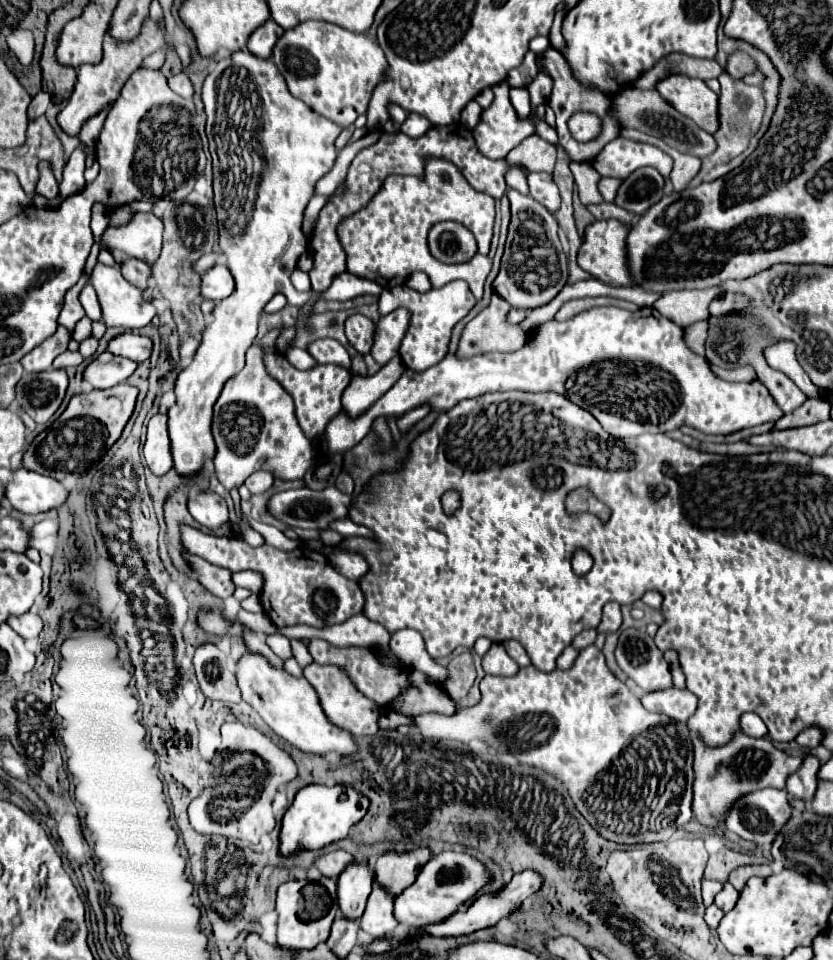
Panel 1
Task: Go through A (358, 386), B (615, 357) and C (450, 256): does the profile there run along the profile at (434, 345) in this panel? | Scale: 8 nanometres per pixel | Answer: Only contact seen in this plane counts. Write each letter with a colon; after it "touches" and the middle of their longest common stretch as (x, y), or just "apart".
A: touches (402, 361)
B: touches (427, 367)
C: apart

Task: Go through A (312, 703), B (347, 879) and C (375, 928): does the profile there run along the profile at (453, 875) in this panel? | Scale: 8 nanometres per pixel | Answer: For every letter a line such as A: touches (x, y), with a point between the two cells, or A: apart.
A: apart
B: apart
C: touches (394, 916)

